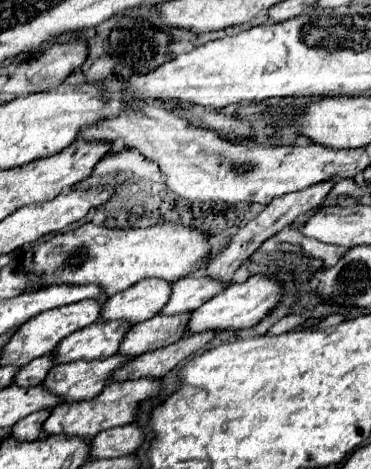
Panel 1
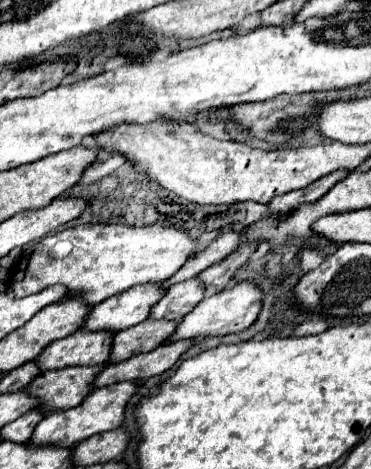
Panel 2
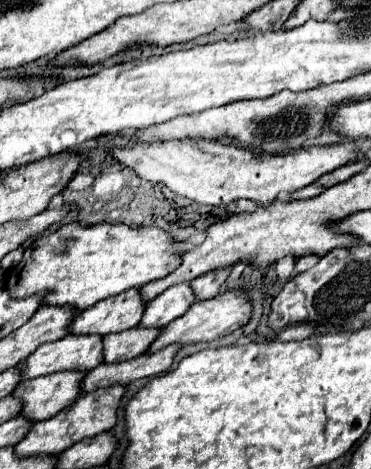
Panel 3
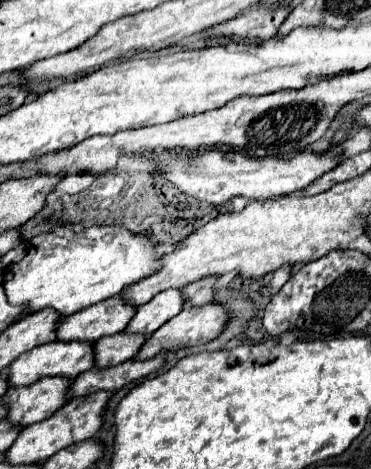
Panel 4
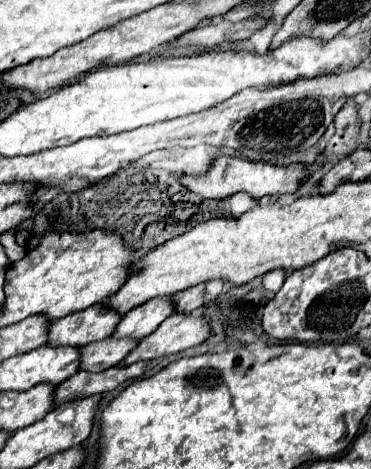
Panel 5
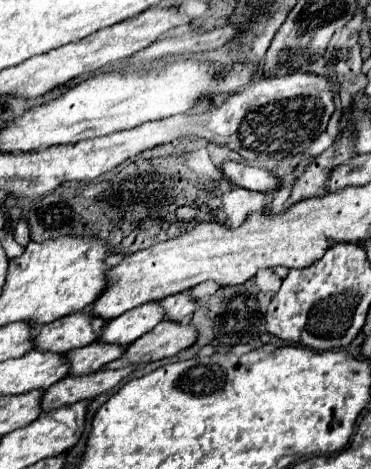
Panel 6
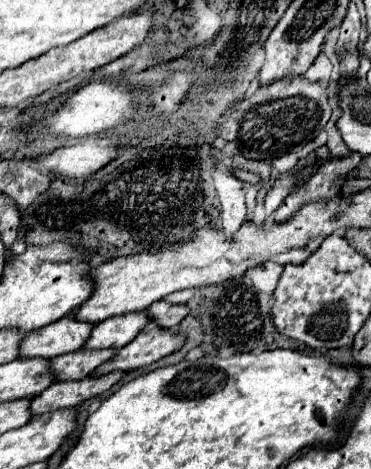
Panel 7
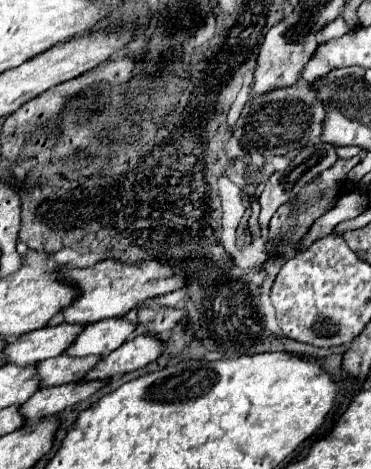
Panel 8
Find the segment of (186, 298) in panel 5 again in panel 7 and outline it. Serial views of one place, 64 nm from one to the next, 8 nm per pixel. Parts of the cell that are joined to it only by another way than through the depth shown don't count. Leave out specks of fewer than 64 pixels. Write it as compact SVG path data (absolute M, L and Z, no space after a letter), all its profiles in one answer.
M160 300L148 306L148 314L156 326L172 330L188 314L188 308L184 304L170 304L168 300Z

